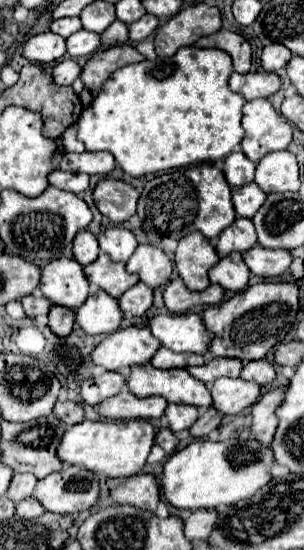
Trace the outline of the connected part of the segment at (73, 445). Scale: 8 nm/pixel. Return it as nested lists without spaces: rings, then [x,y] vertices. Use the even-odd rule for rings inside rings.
[[[83,420],[81,424],[69,426],[57,454],[63,464],[79,464],[91,472],[105,474],[109,478],[131,478],[141,472],[147,462],[149,450],[155,444],[155,428],[147,420],[103,420],[91,422]]]

